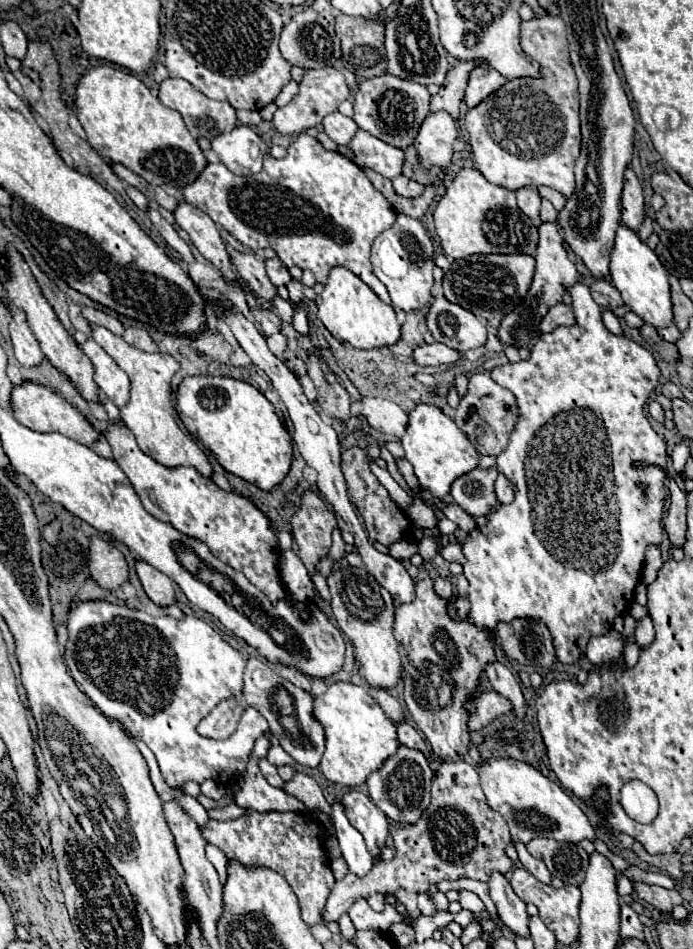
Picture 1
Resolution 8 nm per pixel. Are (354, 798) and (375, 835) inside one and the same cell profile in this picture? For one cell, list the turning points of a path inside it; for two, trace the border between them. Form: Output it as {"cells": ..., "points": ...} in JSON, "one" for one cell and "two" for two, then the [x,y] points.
{"cells":"one","points":[[374,812]]}

